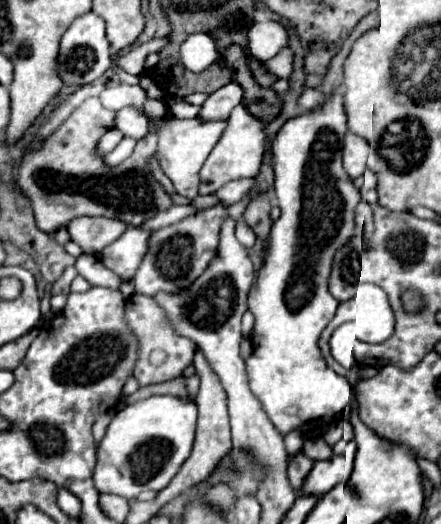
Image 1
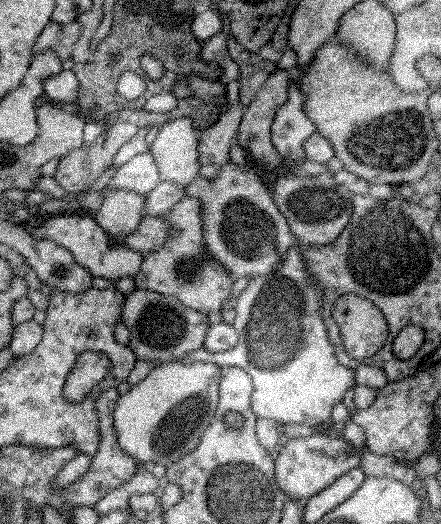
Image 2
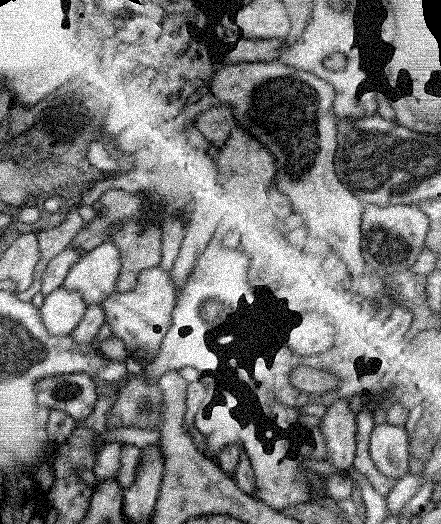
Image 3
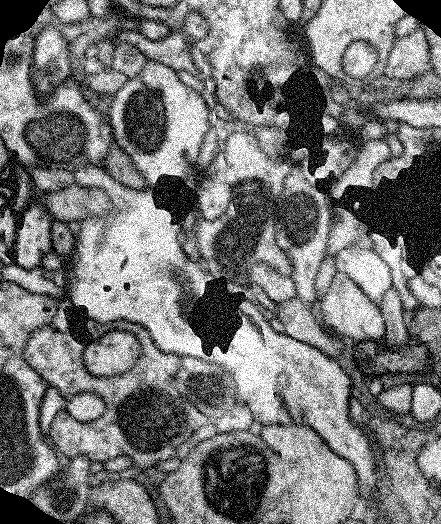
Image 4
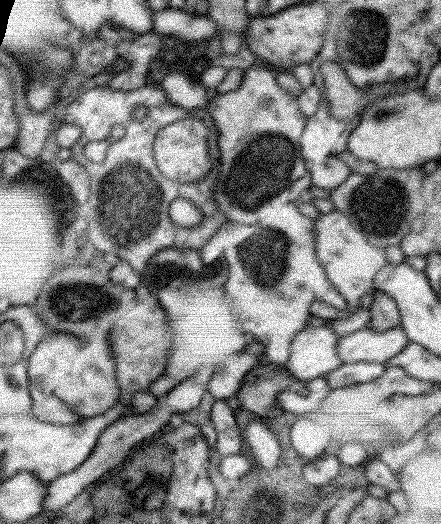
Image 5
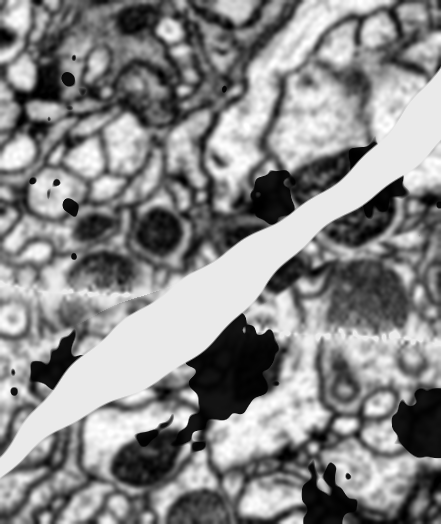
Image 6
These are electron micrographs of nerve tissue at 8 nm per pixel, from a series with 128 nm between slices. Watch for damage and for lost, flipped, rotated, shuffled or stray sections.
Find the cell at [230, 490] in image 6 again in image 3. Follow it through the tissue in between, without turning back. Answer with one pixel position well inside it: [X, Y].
[231, 453]

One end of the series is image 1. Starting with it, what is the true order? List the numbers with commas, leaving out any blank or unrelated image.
1, 4, 6, 2, 5, 3

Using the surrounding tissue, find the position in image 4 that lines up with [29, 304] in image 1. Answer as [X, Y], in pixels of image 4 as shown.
[334, 71]

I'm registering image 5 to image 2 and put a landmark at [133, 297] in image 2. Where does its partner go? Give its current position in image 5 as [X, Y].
[393, 242]

